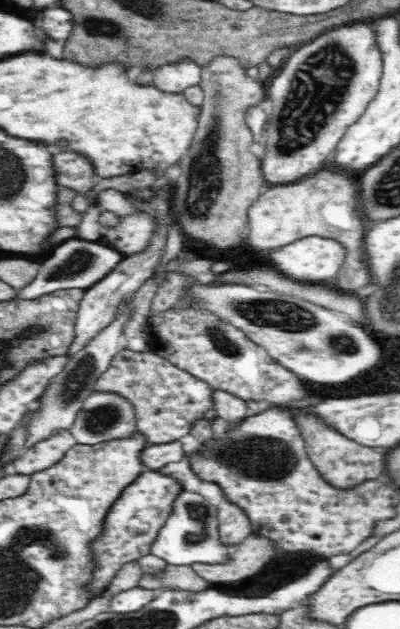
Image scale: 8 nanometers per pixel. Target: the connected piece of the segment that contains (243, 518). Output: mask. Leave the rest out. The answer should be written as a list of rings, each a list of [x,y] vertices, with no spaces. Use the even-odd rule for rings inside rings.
[[[224,495],[218,504],[217,517],[218,534],[224,544],[241,545],[253,530],[247,514],[241,510],[241,507],[233,505]]]

